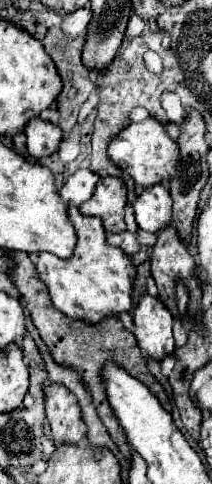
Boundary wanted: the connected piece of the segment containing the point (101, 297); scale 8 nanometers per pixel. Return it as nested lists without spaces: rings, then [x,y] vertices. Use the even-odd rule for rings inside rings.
[[[69,205],[67,215],[77,233],[77,245],[71,259],[59,259],[51,253],[37,255],[37,275],[49,289],[51,301],[59,311],[73,319],[99,323],[105,315],[119,315],[131,309],[131,287],[135,279],[135,267],[123,255],[121,249],[107,245],[101,219],[85,217],[77,207]]]

